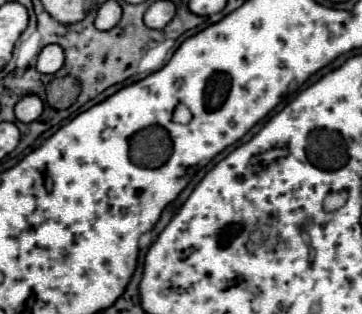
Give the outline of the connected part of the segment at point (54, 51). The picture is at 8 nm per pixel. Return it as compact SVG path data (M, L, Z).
M49 44L39 52L37 58L37 70L41 74L55 74L65 62L65 52L59 44Z

